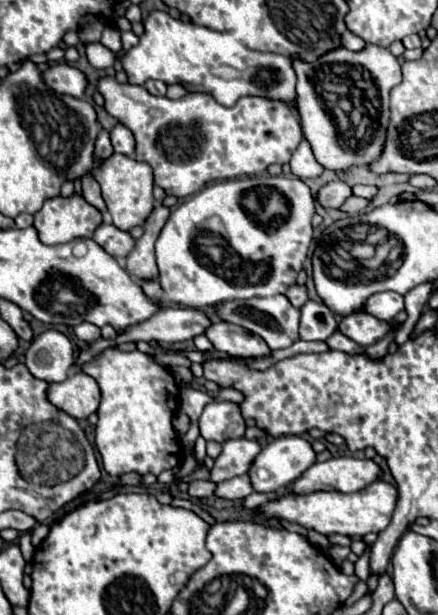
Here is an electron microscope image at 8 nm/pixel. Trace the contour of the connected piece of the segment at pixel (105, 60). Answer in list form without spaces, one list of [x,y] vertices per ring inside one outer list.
[[[85,43],[85,51],[87,51],[87,57],[89,61],[95,65],[95,67],[109,67],[113,65],[115,61],[115,53],[109,51],[107,47],[103,47],[101,43]]]

